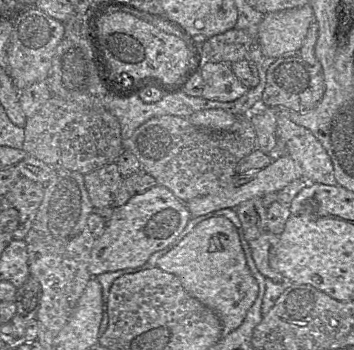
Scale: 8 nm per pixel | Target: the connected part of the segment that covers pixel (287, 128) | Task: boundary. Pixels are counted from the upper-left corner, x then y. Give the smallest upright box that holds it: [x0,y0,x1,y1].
[277,116,337,186]

